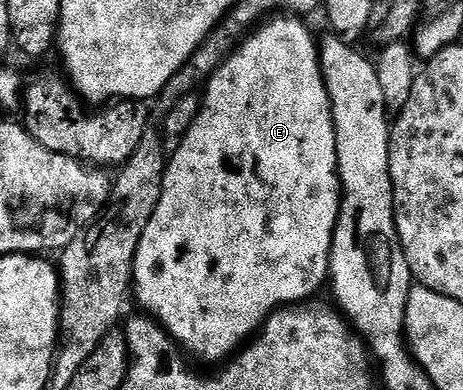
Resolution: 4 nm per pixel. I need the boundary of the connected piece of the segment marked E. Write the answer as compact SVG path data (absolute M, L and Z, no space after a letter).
M272 17L262 24L258 29L251 32L244 41L243 46L227 58L227 62L221 65L221 69L217 69L214 77L205 85L205 90L201 95L201 106L199 108L199 116L197 121L193 121L193 125L189 129L189 133L185 133L182 139L178 140L176 151L170 152L167 168L165 169L165 177L163 178L163 188L161 189L161 201L157 201L157 209L153 209L153 217L149 221L149 225L145 225L145 233L141 237L141 245L137 249L137 257L135 258L135 277L133 280L134 298L139 298L139 303L144 312L150 315L152 319L158 321L160 325L169 332L172 339L179 344L180 348L192 360L200 359L203 363L219 363L230 360L262 328L267 318L284 307L302 304L304 301L310 300L318 293L329 279L331 270L331 246L335 240L335 226L339 220L339 204L341 202L341 188L339 186L339 166L337 165L337 141L335 140L335 126L331 120L331 102L329 101L329 93L327 86L323 80L323 74L319 68L319 44L316 36L311 36L311 31L306 27L304 20L299 17Z

